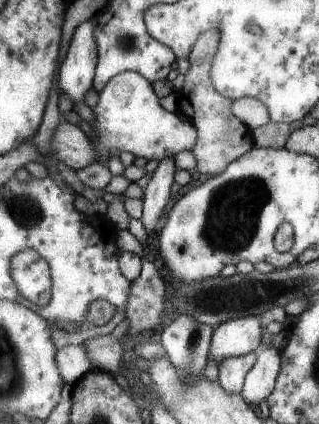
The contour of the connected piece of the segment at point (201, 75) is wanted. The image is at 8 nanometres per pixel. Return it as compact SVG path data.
M214 29L204 31L204 34L198 38L191 49L191 55L188 56L190 67L184 75L184 84L176 93L177 111L182 113L198 131L198 140L191 150L196 161L193 171L210 177L222 173L233 160L254 147L250 129L231 113L231 100L223 97L212 86L211 62L218 43L219 34Z

